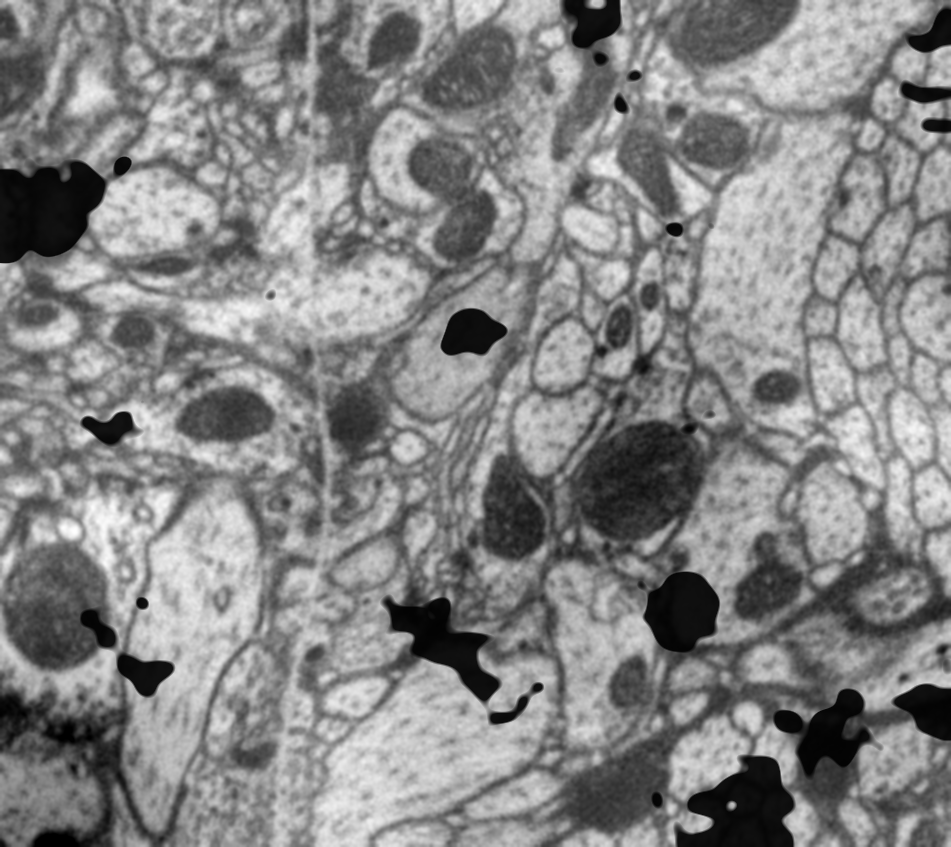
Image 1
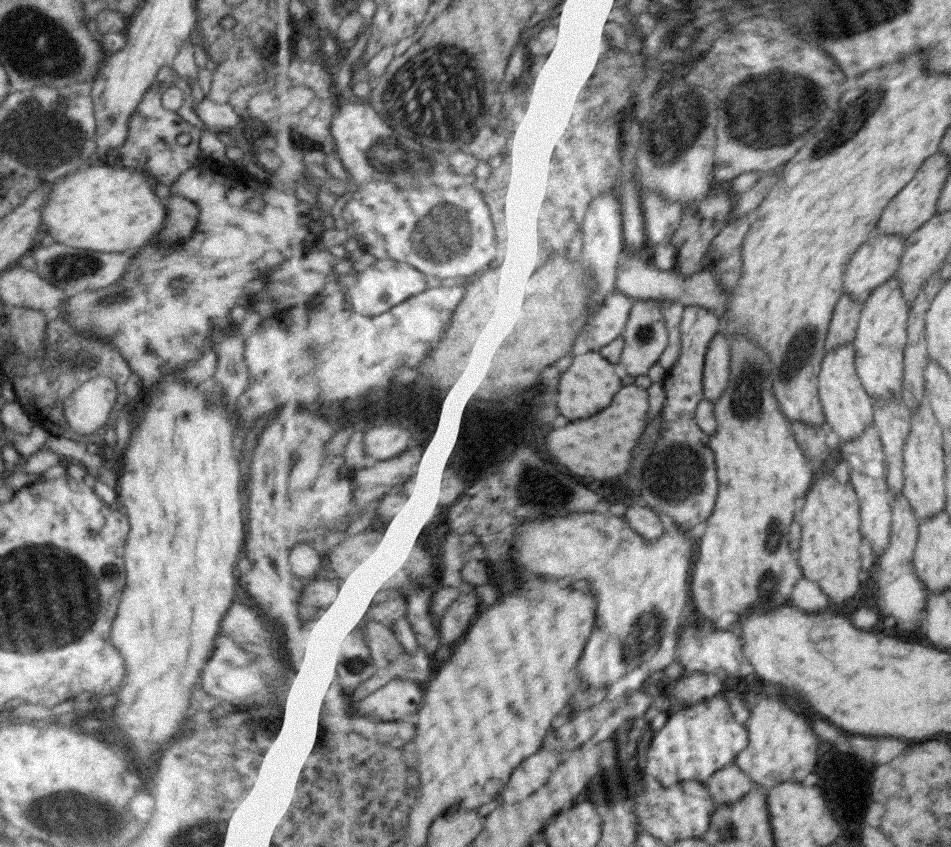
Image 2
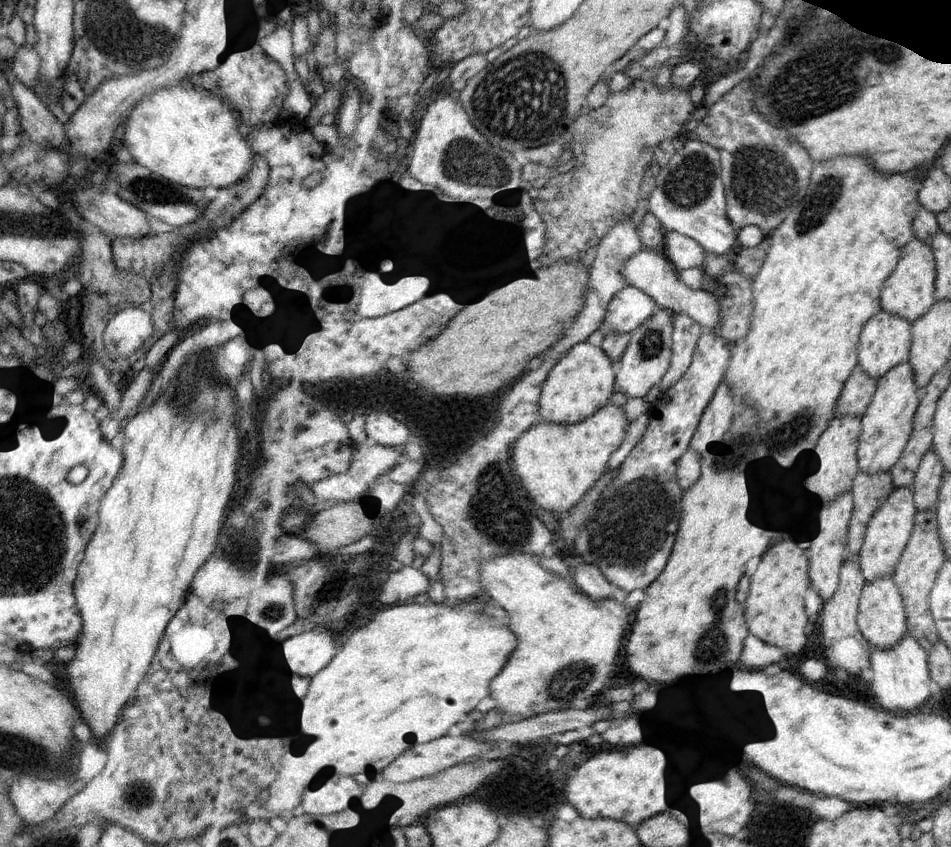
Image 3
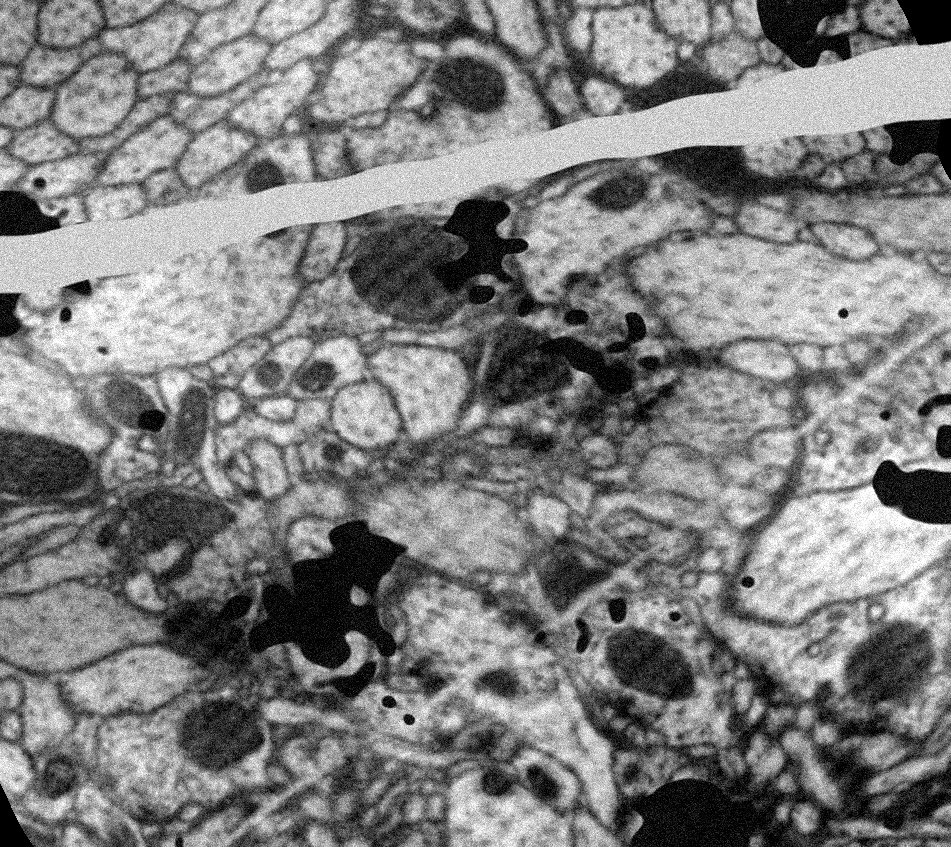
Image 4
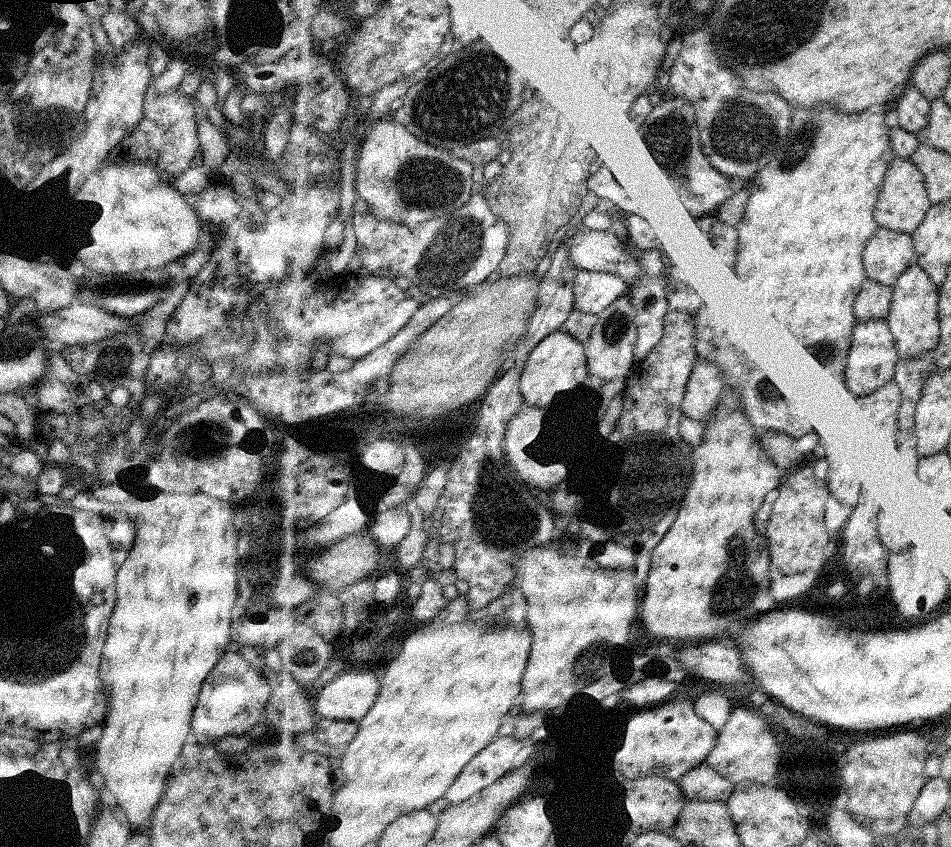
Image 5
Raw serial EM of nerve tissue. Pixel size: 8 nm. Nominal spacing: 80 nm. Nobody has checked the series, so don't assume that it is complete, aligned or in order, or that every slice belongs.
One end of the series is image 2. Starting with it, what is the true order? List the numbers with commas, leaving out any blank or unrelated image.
2, 3, 5, 1, 4

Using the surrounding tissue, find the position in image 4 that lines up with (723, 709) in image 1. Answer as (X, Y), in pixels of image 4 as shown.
(584, 64)

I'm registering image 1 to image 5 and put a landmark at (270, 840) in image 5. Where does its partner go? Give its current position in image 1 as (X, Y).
(266, 839)

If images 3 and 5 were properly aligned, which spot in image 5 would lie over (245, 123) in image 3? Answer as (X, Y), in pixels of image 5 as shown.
(170, 185)

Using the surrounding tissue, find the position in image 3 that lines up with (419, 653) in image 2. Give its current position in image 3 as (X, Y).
(345, 612)

